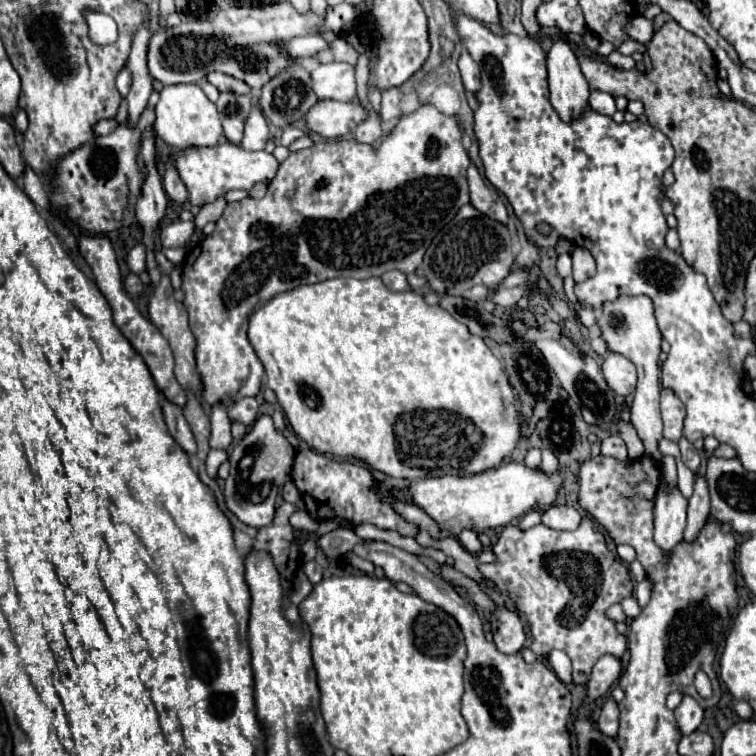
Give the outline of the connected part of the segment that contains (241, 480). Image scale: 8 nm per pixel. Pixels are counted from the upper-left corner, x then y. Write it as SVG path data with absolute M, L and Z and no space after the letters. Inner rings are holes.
M262 414L252 424L250 432L234 446L230 454L230 476L226 478L224 486L224 498L226 506L238 514L238 518L250 526L268 526L276 512L276 500L278 492L282 490L284 482L290 480L292 462L294 462L296 450L288 442L288 438L274 428L272 416Z

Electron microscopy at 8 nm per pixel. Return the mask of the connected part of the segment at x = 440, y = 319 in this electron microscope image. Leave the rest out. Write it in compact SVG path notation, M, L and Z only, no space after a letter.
M332 278L318 284L298 286L290 292L282 292L274 296L268 304L258 308L250 316L248 338L254 346L260 362L266 370L268 386L276 392L278 404L282 406L292 430L300 440L304 440L310 448L320 454L332 454L340 458L356 458L366 462L370 468L392 476L392 478L406 478L406 480L422 480L430 476L470 476L502 464L506 456L518 446L520 440L520 412L516 406L516 394L508 380L508 374L502 368L502 362L492 354L482 338L470 334L468 326L456 322L444 308L426 304L420 292L392 292L384 286L380 278L356 280L356 278Z

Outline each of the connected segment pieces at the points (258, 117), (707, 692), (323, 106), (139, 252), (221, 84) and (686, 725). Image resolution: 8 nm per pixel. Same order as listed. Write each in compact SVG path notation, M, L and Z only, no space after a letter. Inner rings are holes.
M254 108L250 118L246 120L242 148L246 148L246 150L264 150L264 144L268 142L268 138L270 138L268 124L266 124L262 112Z
M699 670L695 676L694 684L697 692L703 698L709 698L713 694L711 681L705 672Z
M318 100L306 114L306 128L320 134L326 140L348 136L366 118L366 110L360 102L336 102Z
M138 242L130 252L128 252L128 266L134 274L140 274L146 268L146 246Z
M220 72L208 74L208 82L212 82L220 92L234 92L234 94L248 94L250 92L250 88L244 82L232 78L228 74L220 74Z
M684 696L682 704L674 710L674 716L676 716L678 730L682 732L682 736L686 736L686 734L692 734L700 726L704 710L698 706L698 702L694 698Z

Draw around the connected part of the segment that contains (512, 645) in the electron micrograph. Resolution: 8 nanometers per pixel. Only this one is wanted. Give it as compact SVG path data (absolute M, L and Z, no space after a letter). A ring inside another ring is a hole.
M500 606L492 614L492 634L494 644L502 654L518 654L526 642L524 626L520 622L520 616L514 610L508 610Z

